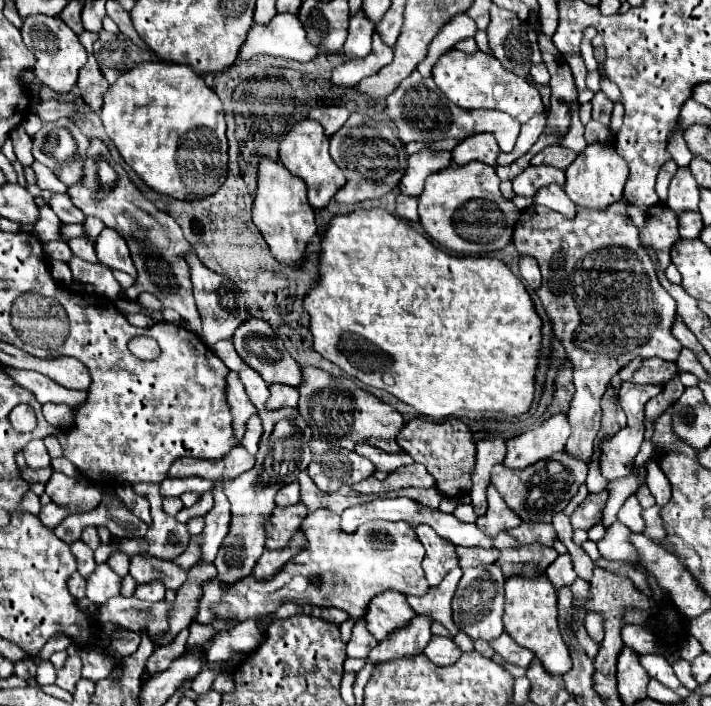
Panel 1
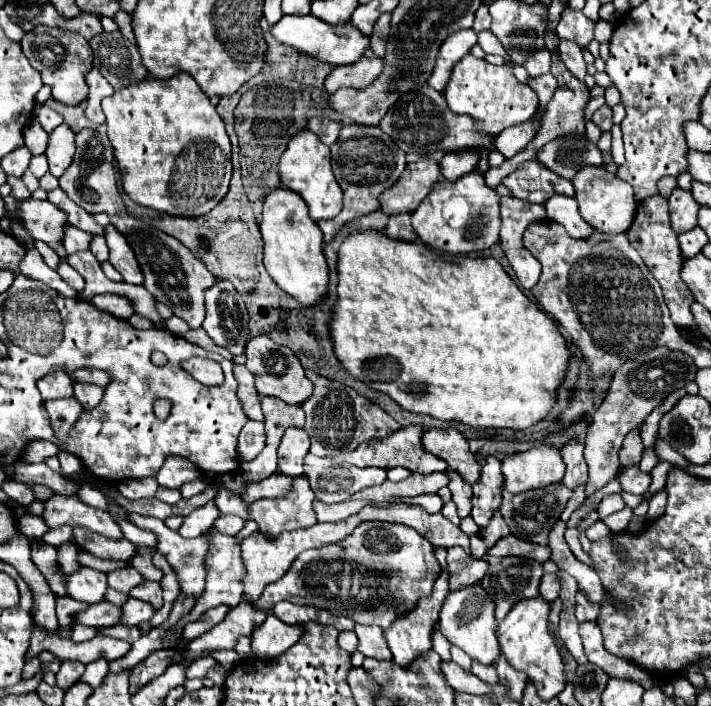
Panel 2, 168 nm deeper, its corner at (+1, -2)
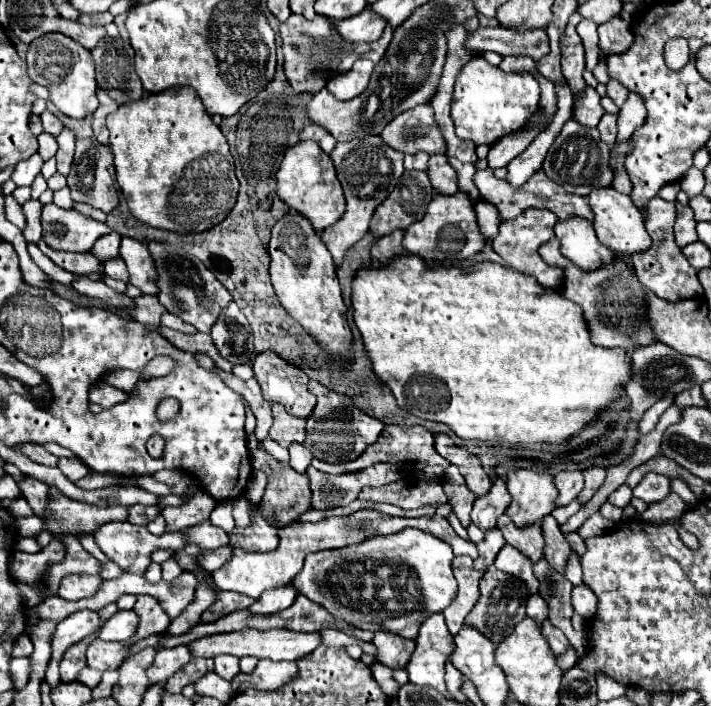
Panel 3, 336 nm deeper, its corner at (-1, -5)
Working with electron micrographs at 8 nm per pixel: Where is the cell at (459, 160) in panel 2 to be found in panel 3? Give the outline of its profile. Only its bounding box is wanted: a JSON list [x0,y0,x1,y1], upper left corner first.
[427,154,459,194]

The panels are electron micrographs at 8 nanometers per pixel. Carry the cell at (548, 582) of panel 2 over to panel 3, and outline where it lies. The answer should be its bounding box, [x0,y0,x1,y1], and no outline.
[527,594,547,624]

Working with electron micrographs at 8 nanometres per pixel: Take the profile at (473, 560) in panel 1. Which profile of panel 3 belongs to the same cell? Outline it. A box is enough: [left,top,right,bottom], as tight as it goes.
[443,556,483,634]

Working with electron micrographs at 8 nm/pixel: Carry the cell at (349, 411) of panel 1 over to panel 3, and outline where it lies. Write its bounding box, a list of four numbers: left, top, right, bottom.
[303,380,385,464]

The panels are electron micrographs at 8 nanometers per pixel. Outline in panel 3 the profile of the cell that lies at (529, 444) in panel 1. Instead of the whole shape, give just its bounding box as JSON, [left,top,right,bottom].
[507,468,559,526]

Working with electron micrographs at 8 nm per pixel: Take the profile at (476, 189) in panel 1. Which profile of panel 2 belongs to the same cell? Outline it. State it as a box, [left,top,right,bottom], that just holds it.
[411,173,499,255]

